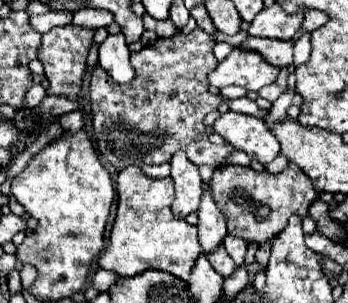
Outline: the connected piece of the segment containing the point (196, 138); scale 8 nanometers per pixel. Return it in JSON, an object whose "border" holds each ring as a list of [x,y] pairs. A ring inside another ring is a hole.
{"border":[[[197,27],[187,35],[177,31],[169,39],[161,37],[155,45],[131,53],[131,65],[135,67],[137,77],[129,85],[115,83],[99,65],[93,69],[89,89],[93,131],[101,155],[117,171],[129,165],[169,163],[177,151],[185,151],[187,159],[197,167],[209,165],[219,169],[235,151],[229,143],[213,145],[203,123],[207,113],[227,101],[221,94],[209,93],[207,75],[219,65],[213,47],[215,39]]]}

